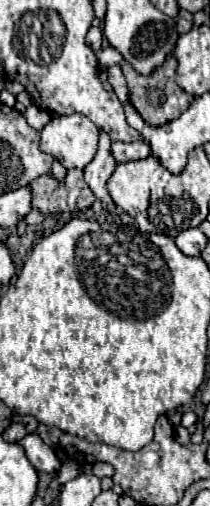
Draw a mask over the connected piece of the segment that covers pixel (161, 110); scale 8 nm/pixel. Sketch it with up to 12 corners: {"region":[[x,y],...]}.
{"region":[[172,56],[140,76],[122,62],[130,102],[144,122],[176,120],[194,98],[176,84]]}

